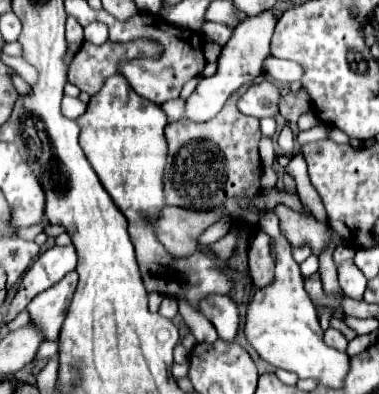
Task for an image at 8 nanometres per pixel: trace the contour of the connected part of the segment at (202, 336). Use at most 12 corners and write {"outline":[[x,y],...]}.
{"outline":[[179,299],[179,313],[197,343],[215,343],[211,321]]}

